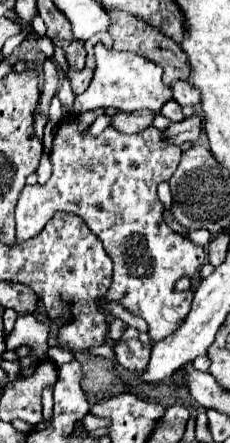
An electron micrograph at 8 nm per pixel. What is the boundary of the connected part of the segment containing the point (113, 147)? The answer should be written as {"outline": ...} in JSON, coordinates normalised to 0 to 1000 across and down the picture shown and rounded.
{"outline":[[[287,266],[252,280],[235,330],[217,343],[217,361],[235,375],[217,406],[191,420],[104,420],[70,465],[70,551],[165,530],[226,492],[226,479],[304,479],[348,488],[400,519],[400,528],[443,542],[452,564],[496,596],[496,628],[461,677],[522,682],[574,709],[626,718],[643,727],[643,758],[661,772],[730,763],[791,736],[835,695],[843,659],[835,650],[774,659],[757,655],[757,637],[791,623],[843,623],[887,596],[887,560],[835,551],[817,537],[730,515],[704,488],[713,465],[678,438],[687,415],[739,406],[765,388],[783,352],[791,343],[774,330],[713,330],[713,321],[696,321],[696,293],[678,289],[635,289],[591,302],[522,302],[513,293],[461,289],[426,312],[400,312],[391,302],[348,307],[330,271]]]}

